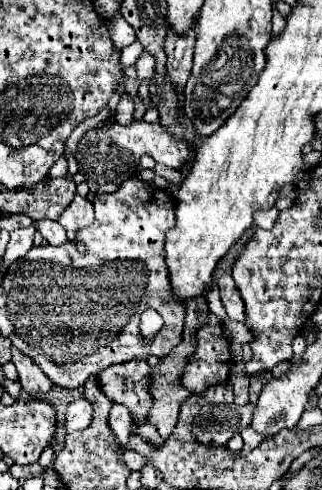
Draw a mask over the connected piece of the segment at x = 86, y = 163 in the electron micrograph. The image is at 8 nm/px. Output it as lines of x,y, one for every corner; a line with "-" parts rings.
133,120
131,124
123,126
119,122
111,122
109,126
87,130
77,144
75,158
89,190
93,194
101,194
115,192
125,180
129,180
135,174
135,166
143,154
151,156
159,164
177,170
179,166
183,166
183,158
187,158
187,146
183,146
183,140
173,140
173,136
159,124

